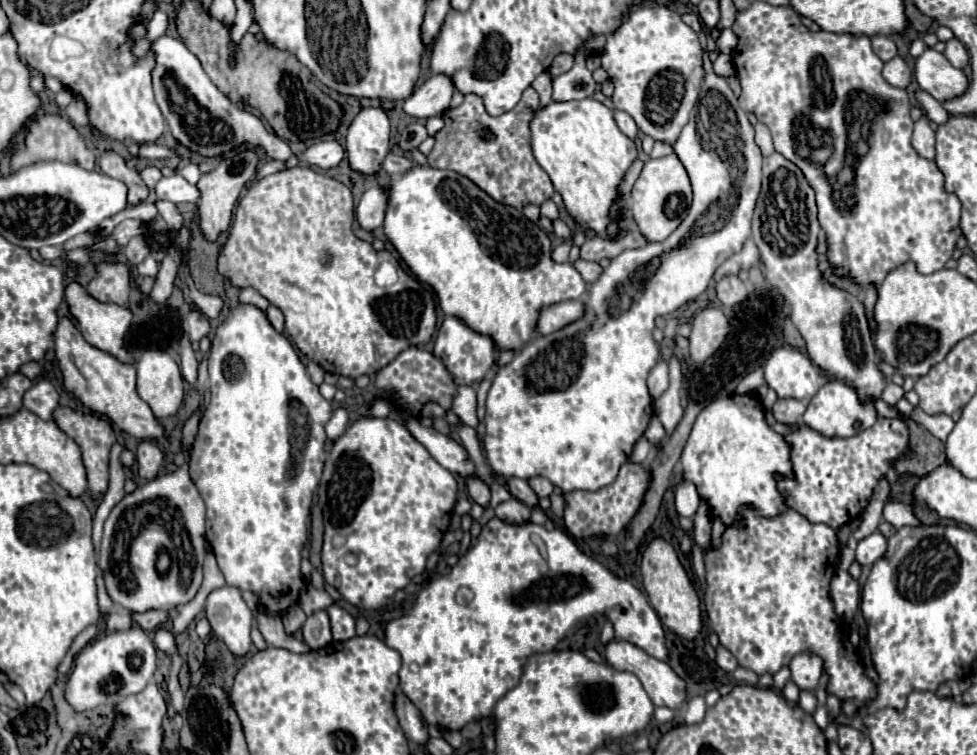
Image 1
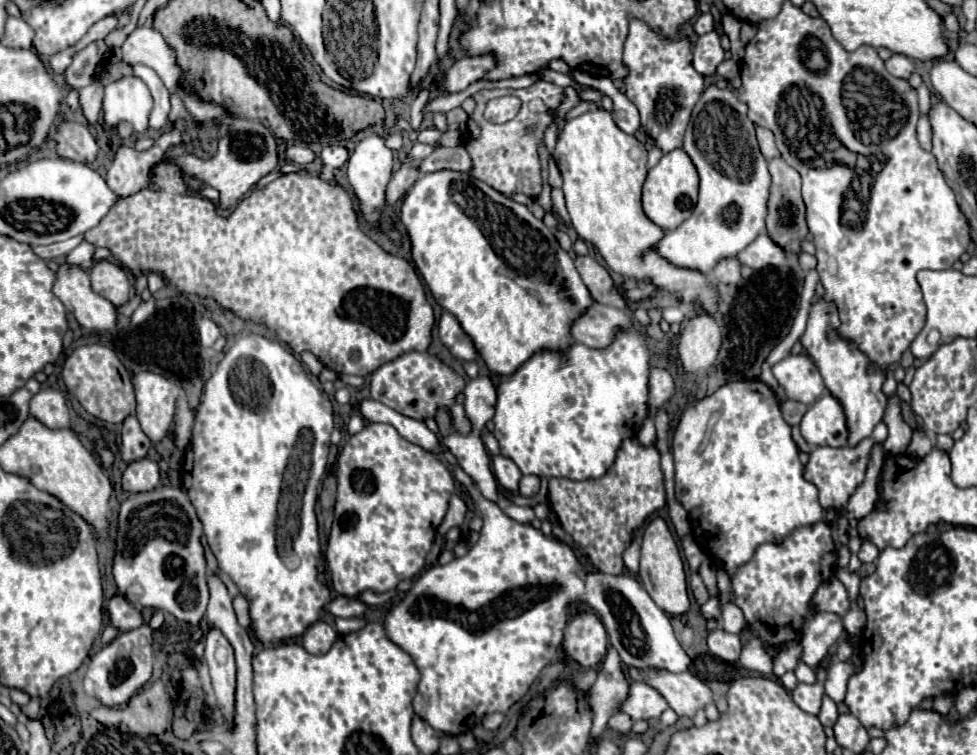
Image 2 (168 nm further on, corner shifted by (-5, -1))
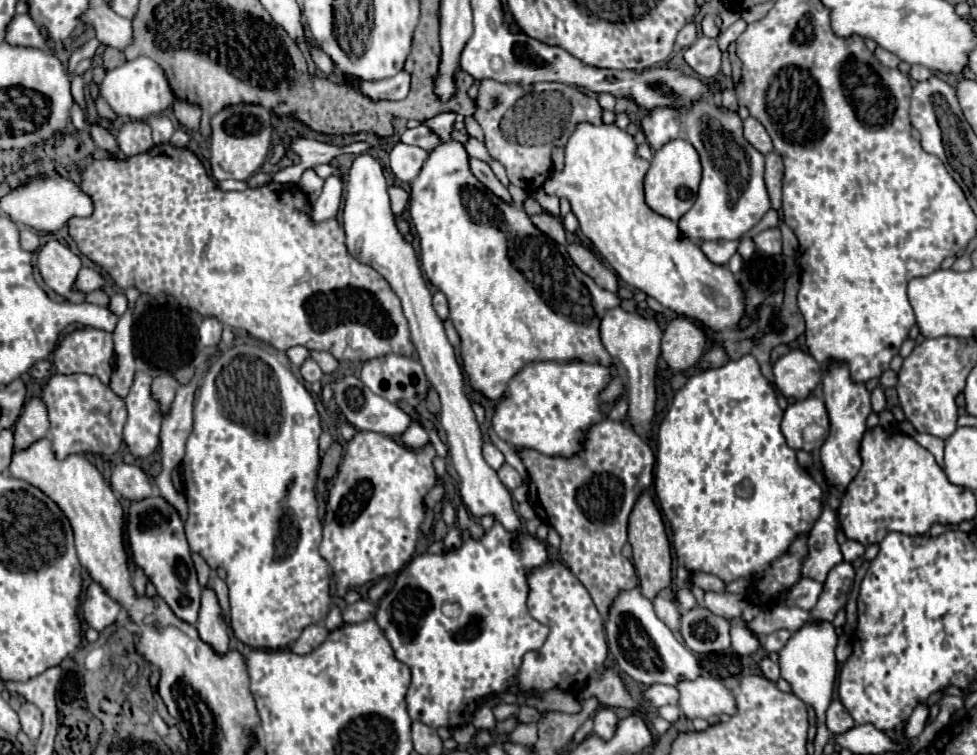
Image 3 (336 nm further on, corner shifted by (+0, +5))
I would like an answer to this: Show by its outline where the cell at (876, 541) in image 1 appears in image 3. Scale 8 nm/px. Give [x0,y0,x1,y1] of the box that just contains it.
[842,540,864,562]

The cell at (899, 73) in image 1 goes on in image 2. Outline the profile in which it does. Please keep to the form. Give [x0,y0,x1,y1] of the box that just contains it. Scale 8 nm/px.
[885,54,915,80]

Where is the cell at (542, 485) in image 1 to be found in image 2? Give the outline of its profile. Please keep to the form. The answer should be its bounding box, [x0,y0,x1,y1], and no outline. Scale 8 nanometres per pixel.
[519,476,539,496]

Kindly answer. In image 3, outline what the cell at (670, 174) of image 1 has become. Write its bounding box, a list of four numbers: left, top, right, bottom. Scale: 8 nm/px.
[644,138,702,222]

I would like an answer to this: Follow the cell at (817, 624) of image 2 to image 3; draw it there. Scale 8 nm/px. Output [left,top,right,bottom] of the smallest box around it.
[810,562,854,622]

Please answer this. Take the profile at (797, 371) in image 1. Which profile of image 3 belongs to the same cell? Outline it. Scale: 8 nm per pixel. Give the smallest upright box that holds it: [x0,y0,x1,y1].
[774,350,822,400]

